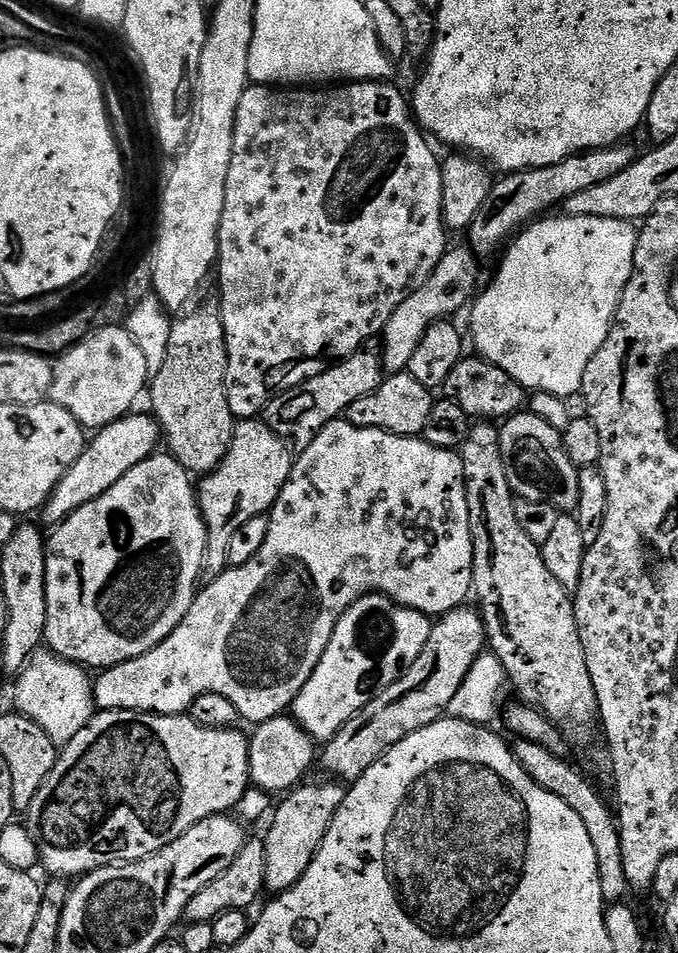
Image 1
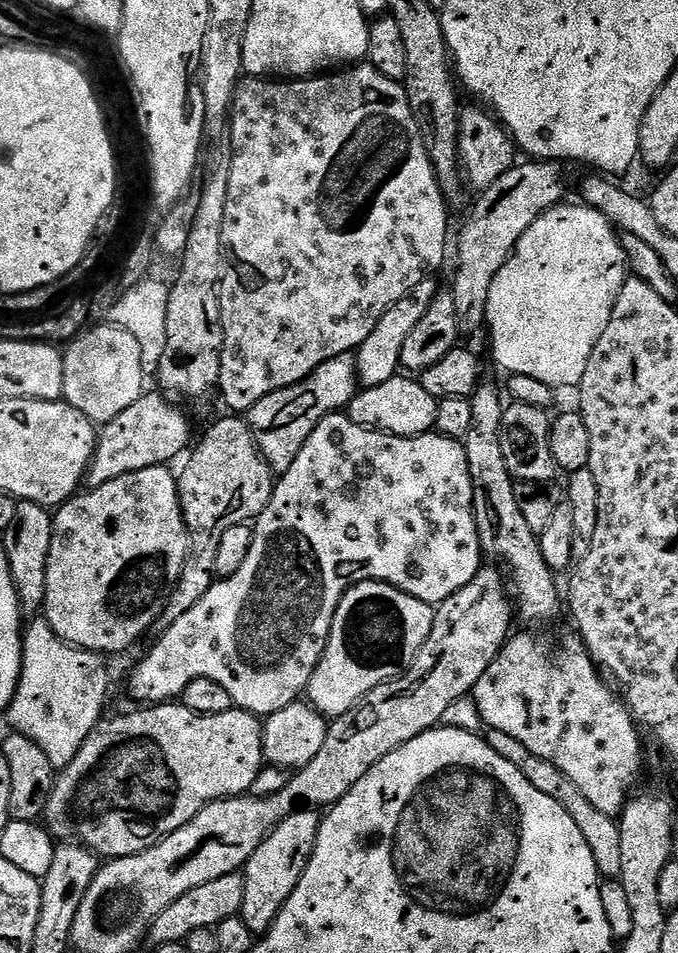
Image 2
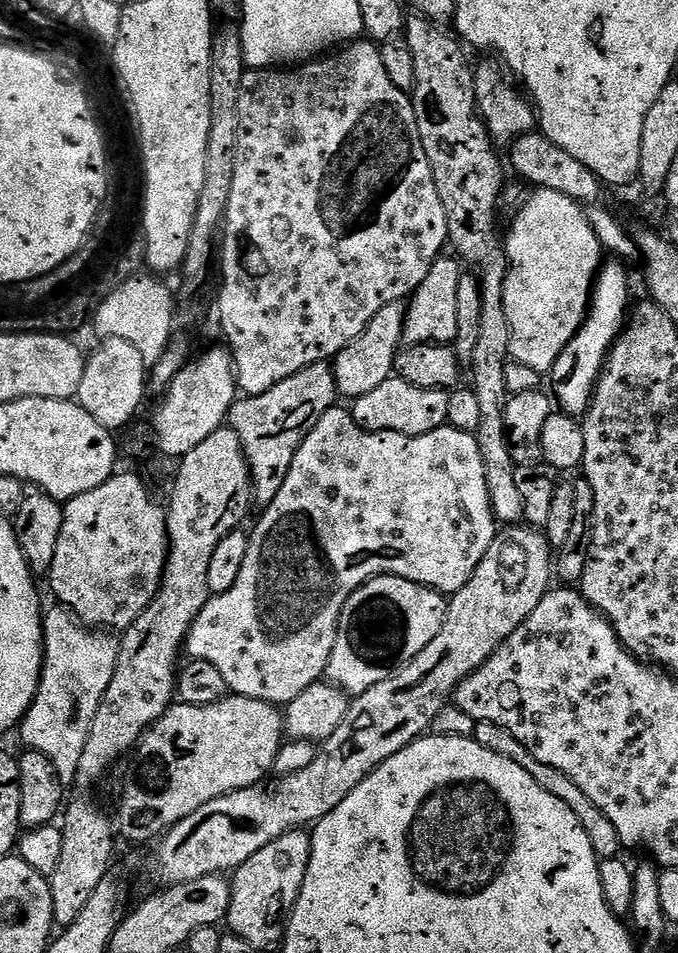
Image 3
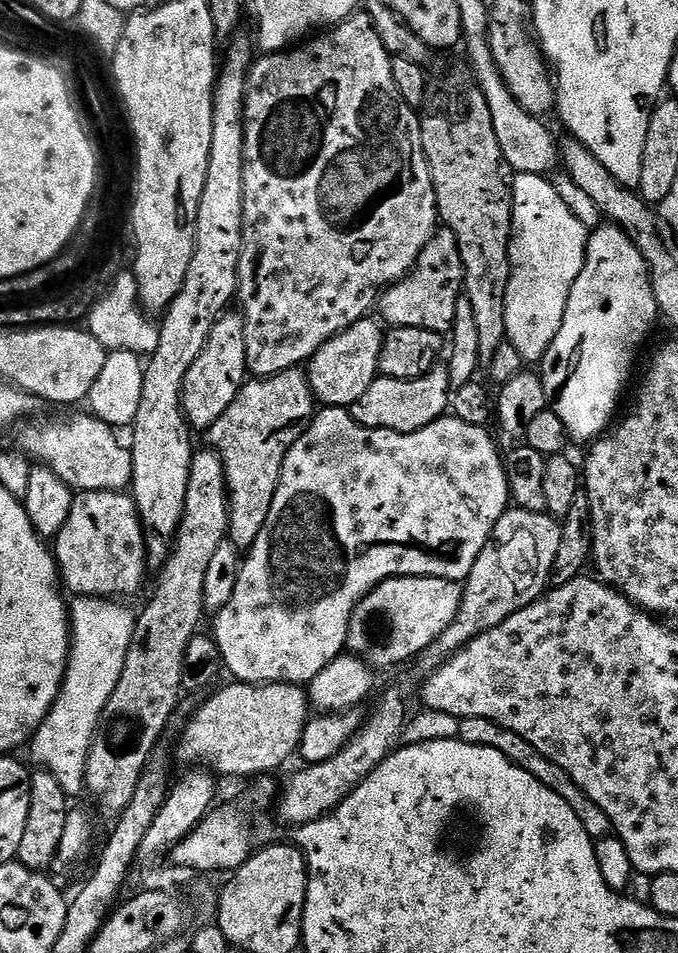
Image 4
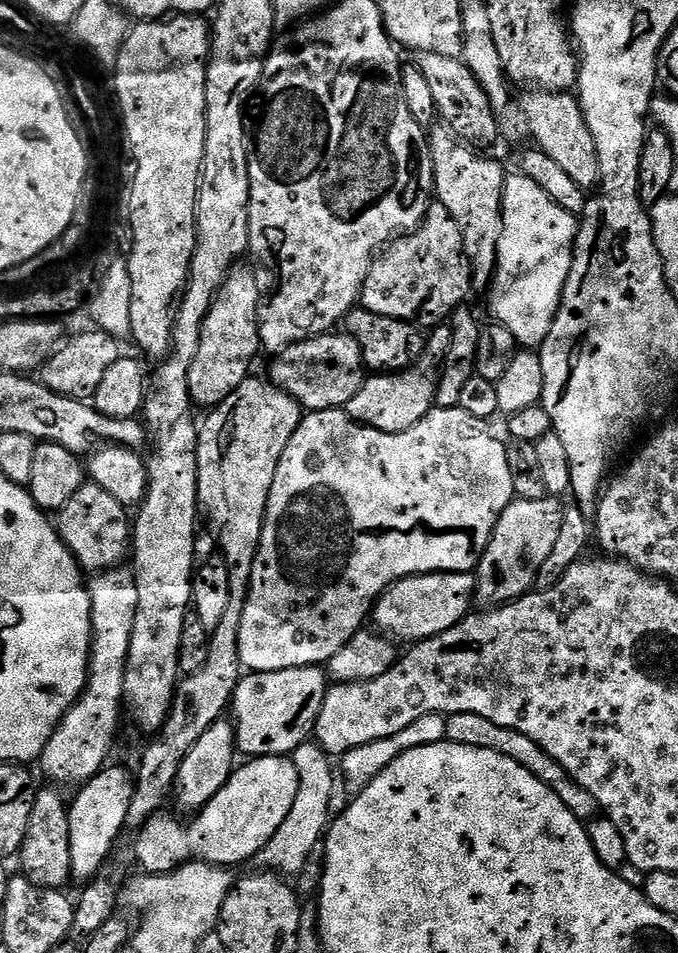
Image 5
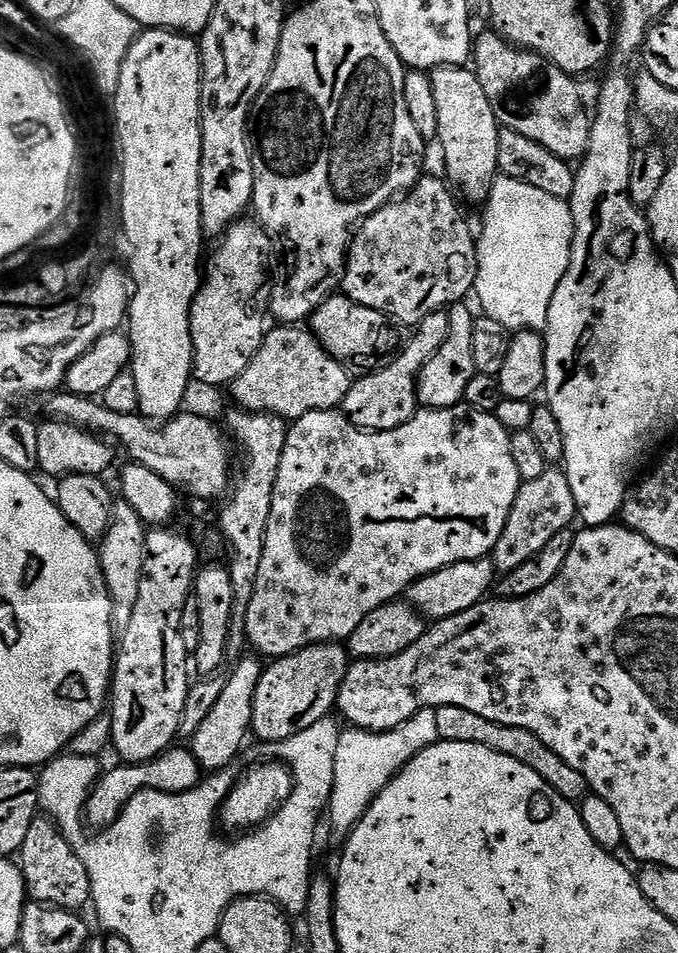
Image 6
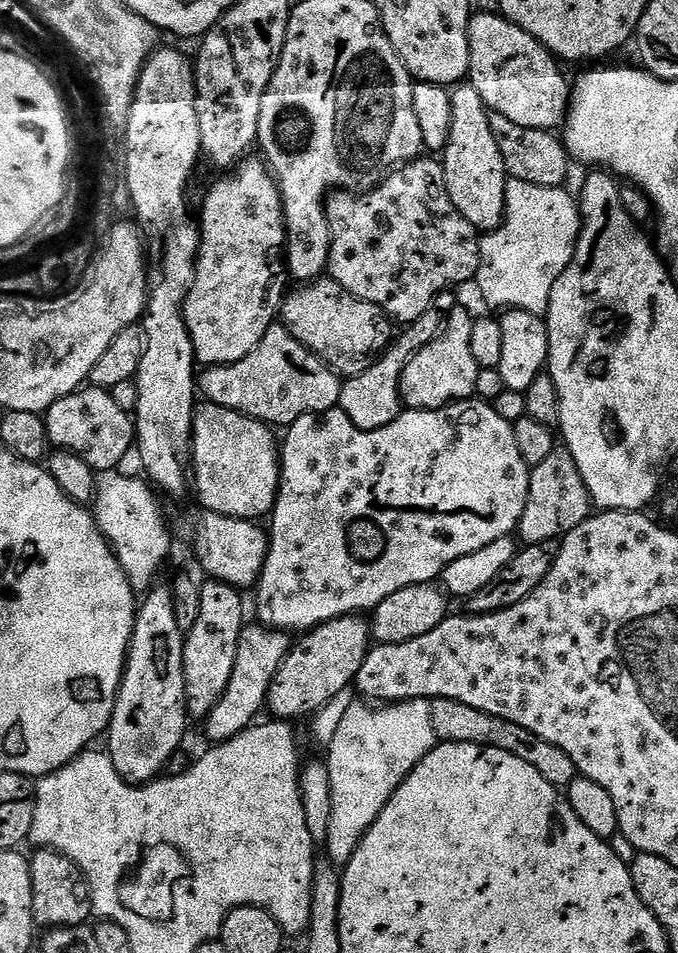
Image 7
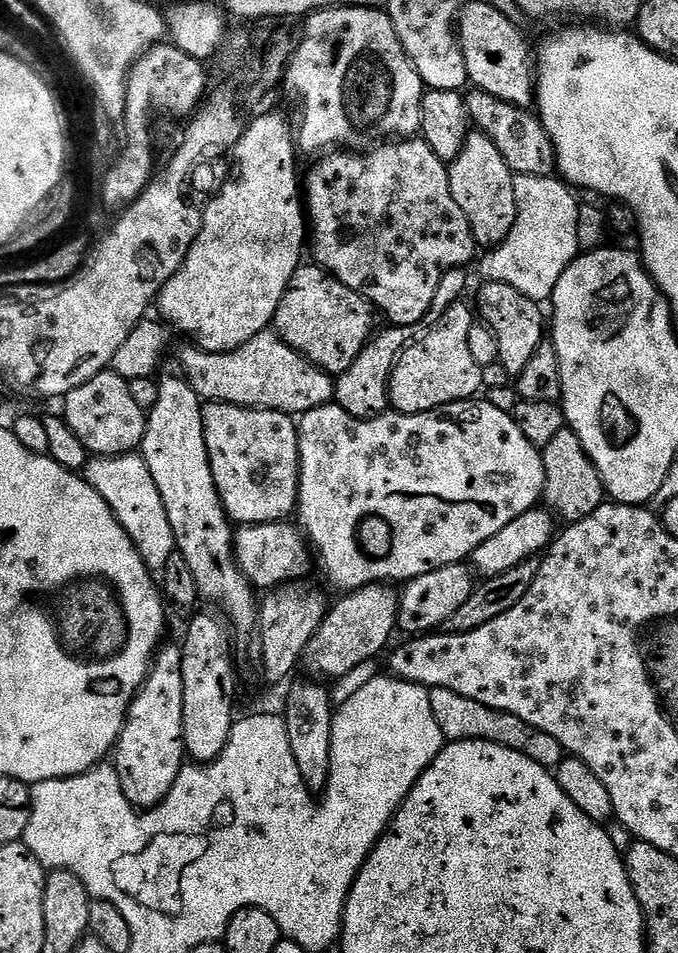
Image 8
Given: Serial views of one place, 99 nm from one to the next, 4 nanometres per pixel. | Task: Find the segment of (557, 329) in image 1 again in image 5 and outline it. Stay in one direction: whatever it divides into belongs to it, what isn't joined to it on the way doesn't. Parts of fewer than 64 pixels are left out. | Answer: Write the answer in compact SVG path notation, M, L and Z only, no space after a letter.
M519 174L505 175L502 210L502 238L498 238L498 262L490 289L493 317L495 323L514 334L521 349L536 350L550 334L560 309L572 249L576 247L578 220L562 210L542 186Z

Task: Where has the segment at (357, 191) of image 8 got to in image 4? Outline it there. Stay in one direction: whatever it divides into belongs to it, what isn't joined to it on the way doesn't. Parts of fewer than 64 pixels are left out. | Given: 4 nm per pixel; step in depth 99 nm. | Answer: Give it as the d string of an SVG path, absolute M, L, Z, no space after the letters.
M441 227L416 259L412 271L384 289L378 301L378 312L381 312L383 323L394 328L421 328L448 334L452 331L463 291L464 263L458 242L449 228Z

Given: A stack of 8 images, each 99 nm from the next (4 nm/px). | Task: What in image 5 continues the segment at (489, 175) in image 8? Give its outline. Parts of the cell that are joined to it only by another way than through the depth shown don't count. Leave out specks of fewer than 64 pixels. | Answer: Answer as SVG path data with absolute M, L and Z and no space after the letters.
M417 52L414 63L418 70L422 70L422 75L430 85L439 119L452 124L451 131L459 139L473 146L484 146L480 144L488 144L492 139L497 139L496 115L486 98L486 90L482 90L478 78L474 78L470 66L466 66L461 57L445 58L442 54Z

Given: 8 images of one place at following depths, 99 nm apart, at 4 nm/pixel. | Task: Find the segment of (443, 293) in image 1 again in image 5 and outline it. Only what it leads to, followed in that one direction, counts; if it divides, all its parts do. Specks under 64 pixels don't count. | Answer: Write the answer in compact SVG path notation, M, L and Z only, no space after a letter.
M347 334L311 336L275 357L270 379L290 394L308 412L344 408L358 394L366 379L362 350L353 336Z

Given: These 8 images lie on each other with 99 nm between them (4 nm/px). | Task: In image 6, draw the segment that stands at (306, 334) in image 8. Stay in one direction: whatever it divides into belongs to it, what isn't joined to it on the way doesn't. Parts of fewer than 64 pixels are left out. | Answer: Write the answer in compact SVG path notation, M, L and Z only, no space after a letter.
M333 294L326 302L322 302L322 306L318 306L310 321L310 331L338 363L356 374L380 372L390 366L390 362L398 358L406 339L405 333L400 333L403 331L394 326L388 317L378 310L358 306L343 294Z

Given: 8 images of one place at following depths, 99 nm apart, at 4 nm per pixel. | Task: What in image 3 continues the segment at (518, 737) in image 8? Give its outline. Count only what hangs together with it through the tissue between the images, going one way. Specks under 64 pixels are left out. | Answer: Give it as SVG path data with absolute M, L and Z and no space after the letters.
M485 720L479 721L474 739L482 746L486 746L486 750L494 750L494 754L502 754L502 758L510 758L510 762L518 762L518 766L522 766L522 770L526 770L526 774L530 774L530 778L534 778L534 782L542 786L542 790L550 790L554 798L562 798L562 802L566 802L566 806L574 810L574 818L582 822L582 830L586 830L586 838L590 838L590 846L594 846L594 854L600 860L614 860L621 855L622 845L614 822L610 822L610 818L606 818L606 814L602 814L602 810L598 810L598 806L594 806L594 802L590 802L590 798L586 798L586 794L582 794L582 790L578 790L578 786L574 786L574 782L566 778L566 774L562 774L562 770L554 770L554 766L546 766L546 762L538 762L538 758L534 758L534 754L530 754L530 750L526 750L526 746L522 746L522 742L514 738L514 734L510 734L510 730L502 730L502 726L497 724Z

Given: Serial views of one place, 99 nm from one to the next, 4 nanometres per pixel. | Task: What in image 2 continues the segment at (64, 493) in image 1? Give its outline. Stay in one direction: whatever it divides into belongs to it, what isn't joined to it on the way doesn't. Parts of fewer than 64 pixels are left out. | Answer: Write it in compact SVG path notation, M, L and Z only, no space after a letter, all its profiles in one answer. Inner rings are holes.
M159 390L145 391L118 418L99 429L96 438L96 452L88 468L86 484L89 489L102 486L122 474L134 470L146 470L171 465L175 456L183 457L189 451L192 440L192 424L179 403L173 402ZM192 440L192 441L191 441ZM189 443L189 444L188 444ZM185 451L185 452L184 452ZM184 452L184 453L183 453Z

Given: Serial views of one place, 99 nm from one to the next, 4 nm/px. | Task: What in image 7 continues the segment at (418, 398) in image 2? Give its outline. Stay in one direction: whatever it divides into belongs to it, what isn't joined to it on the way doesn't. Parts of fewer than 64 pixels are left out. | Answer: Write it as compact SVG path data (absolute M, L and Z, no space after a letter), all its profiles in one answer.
M449 290L438 296L432 307L422 314L412 324L403 329L404 333L397 335L393 343L389 344L388 349L362 374L347 377L340 386L340 403L338 407L344 411L346 418L358 426L358 430L369 432L370 430L382 430L382 426L390 426L394 418L398 418L402 411L402 401L400 399L400 383L402 374L406 366L430 342L434 342L436 337L444 330L446 323L446 314L457 307L457 293Z

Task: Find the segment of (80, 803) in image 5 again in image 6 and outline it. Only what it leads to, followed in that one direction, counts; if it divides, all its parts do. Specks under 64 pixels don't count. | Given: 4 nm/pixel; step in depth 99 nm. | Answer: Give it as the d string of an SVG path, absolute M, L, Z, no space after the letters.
M173 746L156 756L149 763L144 764L118 764L118 767L101 775L93 785L88 795L85 808L85 823L94 830L103 830L113 824L120 816L126 802L136 793L144 789L154 789L162 793L184 793L193 789L202 779L202 769L194 758L191 749Z

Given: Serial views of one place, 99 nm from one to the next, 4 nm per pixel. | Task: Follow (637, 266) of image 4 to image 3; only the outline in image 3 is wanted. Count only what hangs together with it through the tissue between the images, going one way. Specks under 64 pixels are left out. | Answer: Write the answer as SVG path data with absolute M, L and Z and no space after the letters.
M619 259L612 260L603 265L596 274L596 283L592 285L592 299L576 337L558 354L558 362L554 362L550 379L552 379L551 395L555 403L565 413L583 414L587 412L588 405L592 403L592 390L596 387L596 380L604 368L604 360L608 357L608 350L616 342L626 324L628 304L628 272Z

